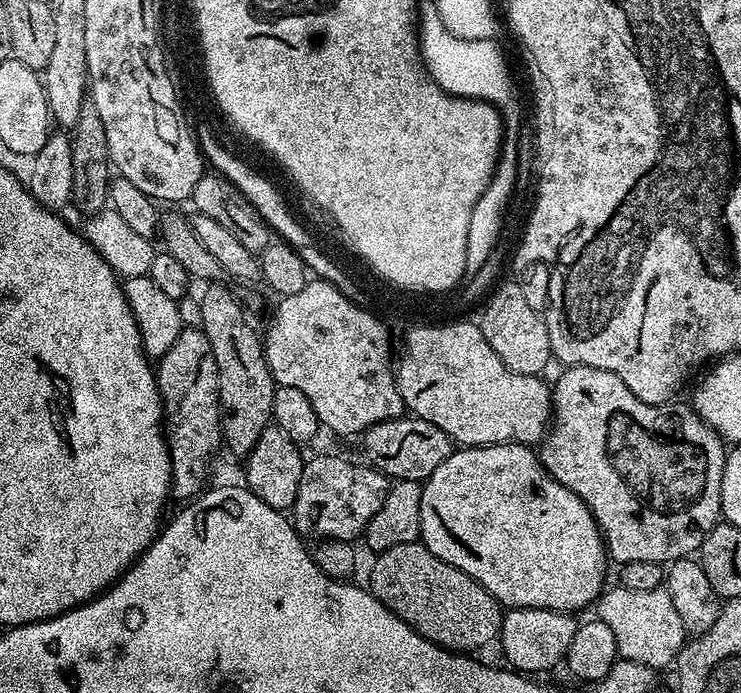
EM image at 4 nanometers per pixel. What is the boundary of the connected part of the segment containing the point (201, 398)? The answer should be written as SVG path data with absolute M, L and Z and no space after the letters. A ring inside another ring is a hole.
M184 327L174 346L159 357L154 371L164 407L164 430L172 463L170 492L180 502L188 502L205 491L204 475L212 464L212 455L222 448L218 362L214 362L214 350L210 350L210 338L206 338L203 328Z

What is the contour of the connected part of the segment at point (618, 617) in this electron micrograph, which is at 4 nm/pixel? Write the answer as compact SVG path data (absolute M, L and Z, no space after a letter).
M619 586L611 588L601 592L595 601L594 616L610 626L614 642L618 642L620 656L630 662L642 662L653 670L661 670L667 664L668 667L675 665L677 656L684 649L686 633L667 587L654 590L626 590Z

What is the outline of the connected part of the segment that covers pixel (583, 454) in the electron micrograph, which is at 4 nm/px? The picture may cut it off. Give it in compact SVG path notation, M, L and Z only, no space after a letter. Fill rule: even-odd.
M573 364L563 371L550 388L552 419L538 452L544 468L586 502L604 537L609 561L616 560L617 565L658 562L667 566L673 560L691 557L721 519L725 441L687 403L647 404L630 394L622 378L594 366Z

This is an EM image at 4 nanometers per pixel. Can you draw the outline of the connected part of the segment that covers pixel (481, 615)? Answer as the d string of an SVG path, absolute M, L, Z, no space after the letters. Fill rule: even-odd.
M422 542L390 546L390 550L379 553L375 557L372 569L368 572L366 587L398 618L402 618L422 638L434 642L439 648L447 648L449 652L461 654L475 653L475 648L484 648L500 635L500 624L504 620L504 612L500 601L495 600L485 588L470 574L450 566L450 562L442 562Z

